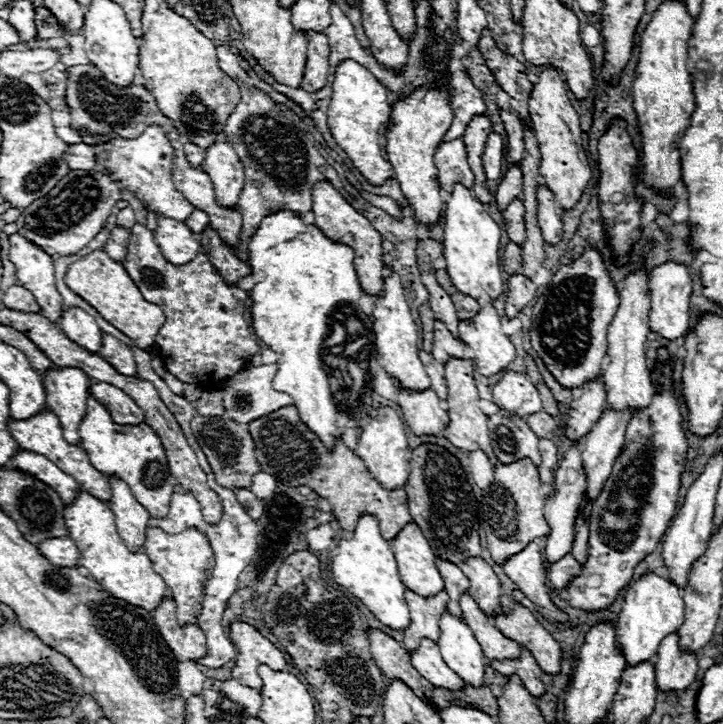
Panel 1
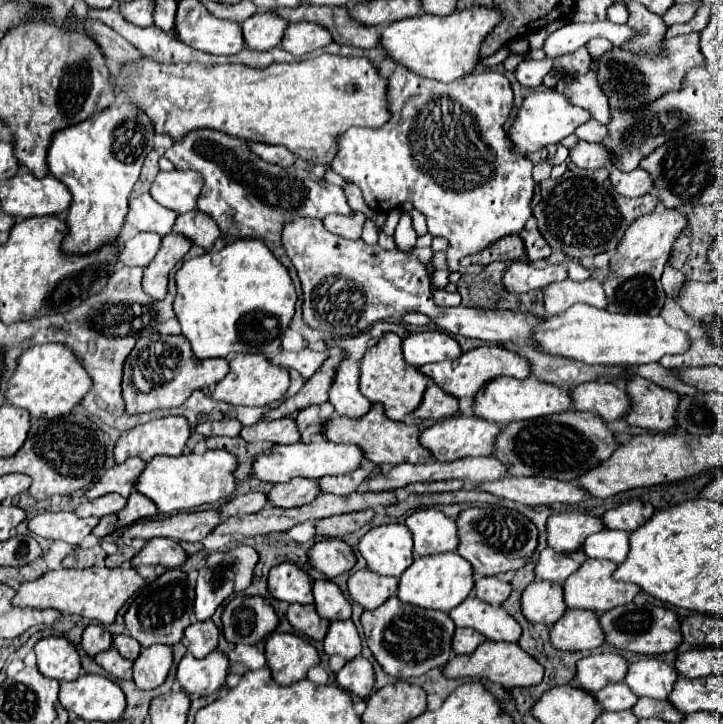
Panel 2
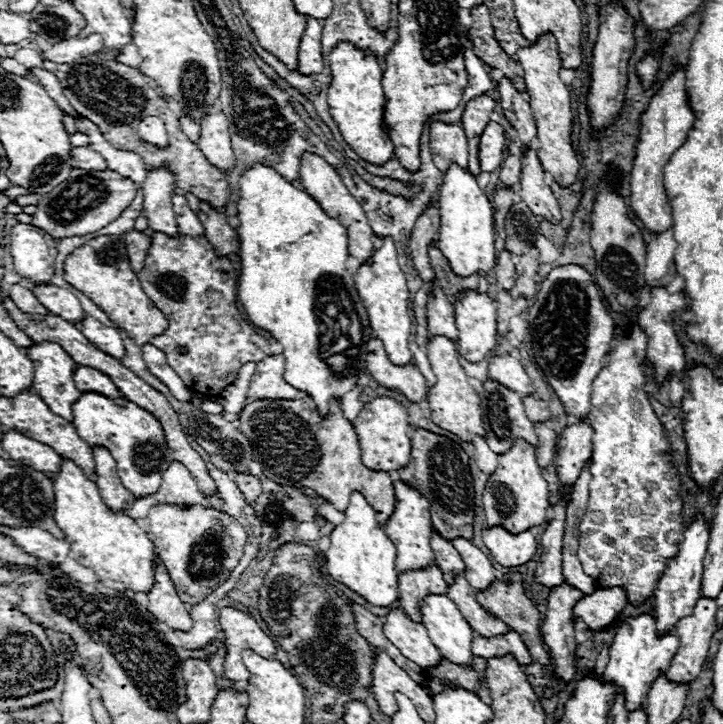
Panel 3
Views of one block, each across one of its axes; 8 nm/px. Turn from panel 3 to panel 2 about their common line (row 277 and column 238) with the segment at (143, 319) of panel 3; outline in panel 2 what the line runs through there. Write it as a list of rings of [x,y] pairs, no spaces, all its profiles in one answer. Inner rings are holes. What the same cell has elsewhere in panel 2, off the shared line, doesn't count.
[[[320,54],[316,58],[292,64],[270,64],[264,70],[254,66],[226,64],[226,66],[202,66],[202,64],[160,64],[152,60],[140,60],[124,66],[118,76],[118,86],[128,94],[130,102],[138,104],[154,122],[156,132],[168,132],[174,140],[180,140],[186,132],[196,128],[222,130],[226,134],[264,142],[282,144],[298,158],[310,164],[328,166],[336,156],[336,142],[350,126],[380,128],[388,122],[388,82],[368,58],[340,58],[338,54]],[[128,78],[136,84],[128,88]]]

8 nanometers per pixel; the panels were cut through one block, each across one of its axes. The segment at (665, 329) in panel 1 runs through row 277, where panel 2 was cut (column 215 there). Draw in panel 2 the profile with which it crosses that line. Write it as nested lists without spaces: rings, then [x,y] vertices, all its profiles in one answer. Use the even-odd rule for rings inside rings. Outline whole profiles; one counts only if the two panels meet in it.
[[[218,650],[200,660],[192,654],[186,654],[176,668],[176,680],[190,696],[210,696],[224,684],[226,672],[228,658]]]

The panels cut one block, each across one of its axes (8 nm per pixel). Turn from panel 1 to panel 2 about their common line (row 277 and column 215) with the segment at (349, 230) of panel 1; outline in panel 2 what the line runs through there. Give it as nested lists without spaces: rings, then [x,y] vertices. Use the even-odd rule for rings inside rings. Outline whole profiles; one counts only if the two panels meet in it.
[[[148,334],[138,340],[134,350],[124,364],[124,380],[122,392],[126,410],[130,414],[136,412],[152,412],[158,408],[176,408],[186,402],[186,398],[198,390],[218,384],[228,374],[226,358],[208,358],[198,360],[192,354],[192,346],[182,334],[164,336],[164,334]]]

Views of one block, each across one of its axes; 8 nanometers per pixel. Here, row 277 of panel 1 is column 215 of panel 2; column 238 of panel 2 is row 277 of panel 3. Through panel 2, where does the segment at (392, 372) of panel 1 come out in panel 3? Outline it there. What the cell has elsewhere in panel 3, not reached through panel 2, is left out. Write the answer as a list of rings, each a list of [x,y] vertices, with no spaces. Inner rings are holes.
[[[390,236],[382,238],[382,244],[378,248],[374,248],[374,254],[368,262],[360,264],[358,272],[354,274],[354,282],[356,282],[356,290],[360,294],[360,300],[364,304],[364,308],[368,310],[368,318],[370,324],[376,332],[376,336],[382,340],[386,354],[390,356],[390,360],[394,364],[412,364],[412,352],[408,350],[408,338],[410,338],[410,328],[412,328],[412,320],[408,314],[408,286],[406,286],[406,278],[404,272],[398,266],[398,254],[396,254],[396,246],[394,240]]]

